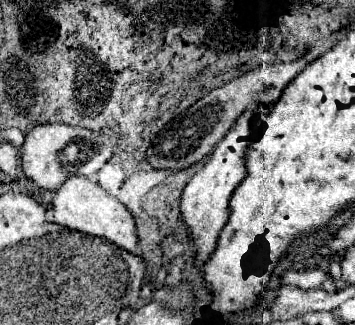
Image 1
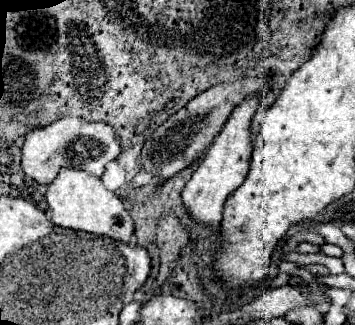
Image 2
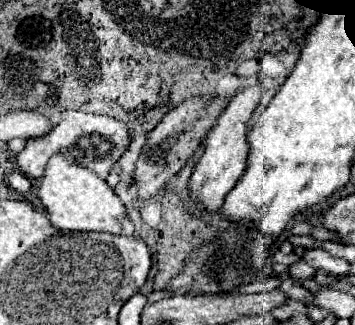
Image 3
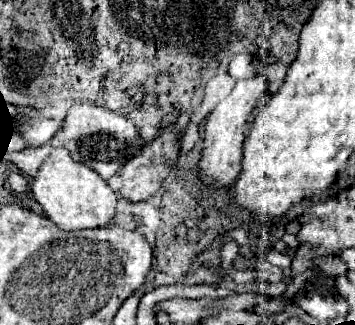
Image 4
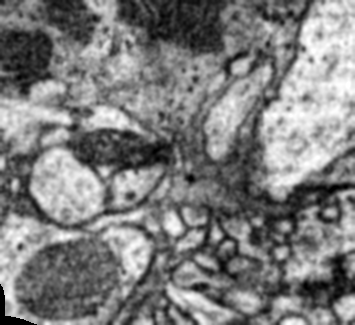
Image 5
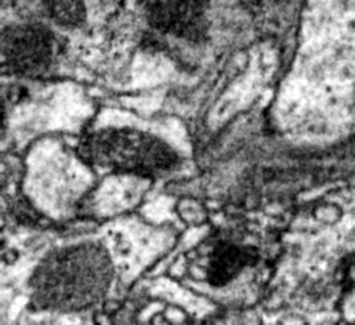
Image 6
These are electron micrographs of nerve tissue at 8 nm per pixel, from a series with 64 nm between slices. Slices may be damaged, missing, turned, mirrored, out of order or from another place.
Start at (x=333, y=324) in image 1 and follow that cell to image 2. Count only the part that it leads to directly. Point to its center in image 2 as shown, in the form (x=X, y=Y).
(x=314, y=321)

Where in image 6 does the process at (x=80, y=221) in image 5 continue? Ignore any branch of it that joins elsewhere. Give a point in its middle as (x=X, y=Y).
(x=56, y=181)

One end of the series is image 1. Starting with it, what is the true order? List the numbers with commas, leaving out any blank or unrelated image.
1, 2, 3, 4, 5, 6

